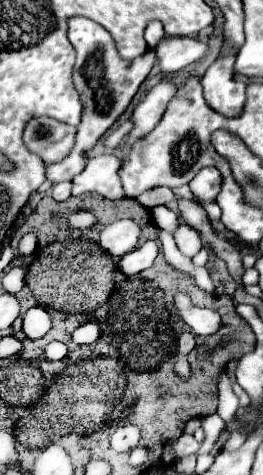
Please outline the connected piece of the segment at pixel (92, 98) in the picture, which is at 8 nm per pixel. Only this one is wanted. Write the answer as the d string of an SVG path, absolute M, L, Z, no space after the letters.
M72 18L68 38L72 46L76 48L76 66L74 66L74 86L80 92L84 110L82 110L82 122L78 124L76 134L76 146L72 152L56 164L46 166L46 178L50 182L66 182L72 180L86 164L86 154L96 146L100 136L116 122L116 118L126 110L134 94L138 92L140 84L146 80L154 66L154 50L148 50L146 54L134 58L132 62L126 62L116 52L114 40L108 30L104 30L100 24L88 20L88 18Z

